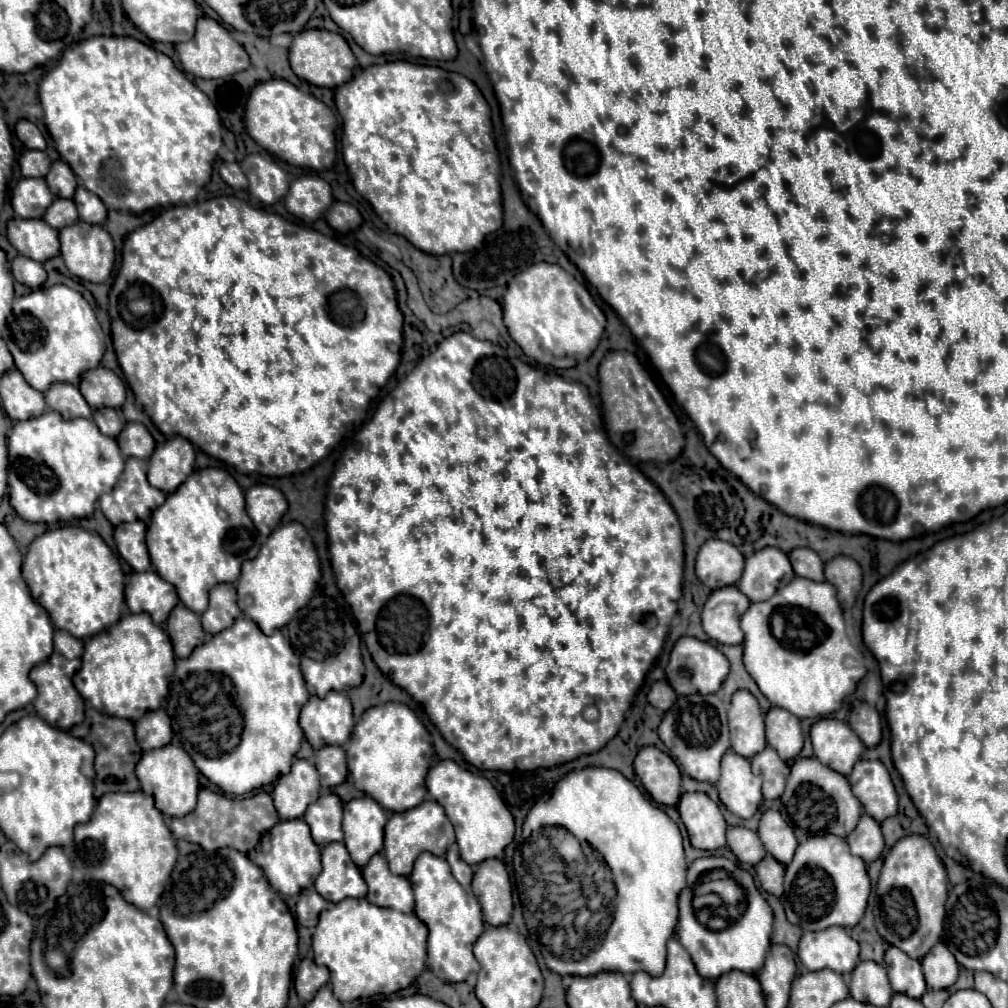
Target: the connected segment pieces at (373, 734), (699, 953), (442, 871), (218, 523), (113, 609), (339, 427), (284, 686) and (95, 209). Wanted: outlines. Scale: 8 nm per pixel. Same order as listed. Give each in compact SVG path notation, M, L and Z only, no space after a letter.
M386 702L368 708L352 730L346 756L348 782L352 782L360 792L376 798L384 810L410 810L424 800L424 780L432 758L432 738L418 716L414 716L414 710L406 704Z
M738 868L736 880L746 890L746 900L748 900L746 912L734 924L730 924L728 928L718 930L718 932L702 926L698 922L692 904L692 889L685 888L680 893L680 916L678 916L676 936L682 942L682 946L692 954L696 970L702 978L716 980L716 978L720 978L720 974L726 974L730 970L742 970L746 974L756 976L760 972L764 958L766 958L766 952L770 948L770 934L772 934L772 924L774 924L772 908L768 908L768 902L762 898L762 894L758 892L758 888L748 872Z
M424 852L414 862L414 870L408 876L416 908L414 914L428 928L428 966L430 970L448 982L464 982L470 972L478 972L478 962L472 954L472 946L476 938L484 930L482 908L478 898L472 892L466 892L458 880L452 876L446 858Z
M196 468L172 494L166 496L164 504L152 510L146 530L146 546L152 566L176 588L180 602L192 612L202 614L208 608L210 590L220 582L234 582L240 576L242 564L258 554L262 538L246 514L244 492L238 482L222 468Z
M66 525L55 530L48 530L38 536L26 552L22 564L22 576L30 588L32 598L50 614L50 620L56 628L70 632L74 638L88 638L108 628L122 616L125 602L125 575L122 572L118 558L106 546L106 542L84 528Z
M220 196L204 202L180 204L167 208L157 217L128 234L122 248L122 266L110 290L110 322L112 344L120 368L136 396L136 402L152 418L162 434L180 434L188 438L208 456L214 456L242 474L288 476L312 468L320 462L344 436L346 424L362 422L370 400L388 382L400 360L402 348L402 312L396 304L392 278L374 262L360 256L322 232L292 224L278 214L267 212L238 200L236 196Z
M240 616L234 626L200 644L190 658L178 660L178 670L174 674L180 680L182 690L178 708L174 710L172 728L178 744L190 754L198 770L210 782L228 794L246 794L274 782L280 770L288 770L288 762L292 762L302 742L298 714L308 700L308 690L300 670L300 658L296 658L280 630L266 636L256 622Z
M78 186L74 194L74 202L78 208L80 220L88 224L102 224L106 220L106 206L94 192Z

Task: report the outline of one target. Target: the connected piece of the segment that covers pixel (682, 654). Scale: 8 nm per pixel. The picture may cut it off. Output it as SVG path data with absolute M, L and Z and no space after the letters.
M692 636L678 638L678 642L670 652L670 662L666 666L666 680L670 682L676 694L682 696L696 694L696 692L702 695L714 694L722 686L726 674L728 674L726 656L710 642L704 642Z

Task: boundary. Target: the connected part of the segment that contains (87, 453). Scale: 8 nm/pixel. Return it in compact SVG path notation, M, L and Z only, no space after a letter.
M48 410L38 418L14 424L12 432L8 434L8 458L8 486L12 508L20 518L44 524L91 517L100 494L110 492L124 470L124 458L114 438L104 436L90 418L64 420L54 410Z

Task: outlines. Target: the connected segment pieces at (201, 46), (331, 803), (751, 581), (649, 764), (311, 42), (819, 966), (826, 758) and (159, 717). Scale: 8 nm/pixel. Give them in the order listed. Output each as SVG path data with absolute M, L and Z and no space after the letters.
M208 16L198 18L194 38L188 42L176 44L176 52L180 56L182 68L188 74L198 76L198 78L224 78L224 76L232 76L236 72L242 72L250 66L250 58L248 58L244 46L238 44L220 22L216 22Z
M326 790L320 798L308 806L304 820L310 826L312 838L318 846L326 846L328 842L342 840L342 800L334 792Z
M766 546L746 558L742 578L736 586L750 598L750 602L762 602L772 598L772 594L784 588L792 578L794 570L788 556L780 548Z
M644 746L634 758L634 770L646 792L664 806L680 800L680 770L676 762L656 746Z
M312 28L312 30L304 30L294 36L292 46L290 46L290 66L298 78L302 78L314 86L334 88L352 78L354 68L356 68L356 58L348 46L348 42L340 34Z
M830 926L820 932L804 932L798 956L810 972L830 968L838 974L848 974L858 962L858 942L840 926Z
M822 718L810 726L814 756L828 768L848 776L848 770L860 760L864 744L854 730L836 718Z
M162 708L146 712L144 718L136 722L134 728L136 728L136 740L140 742L142 750L154 750L170 744L172 740L170 718Z

